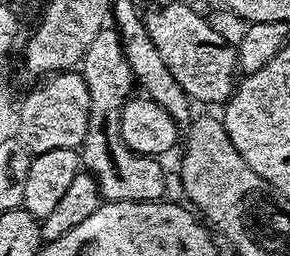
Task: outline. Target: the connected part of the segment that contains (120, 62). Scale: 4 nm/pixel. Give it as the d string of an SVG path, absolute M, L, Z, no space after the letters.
M105 27L98 31L78 69L90 91L90 123L82 146L82 165L98 183L101 198L104 201L161 200L165 196L161 162L155 157L135 153L120 134L120 116L125 103L133 96L134 78L115 28Z

